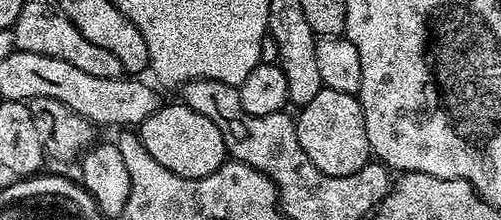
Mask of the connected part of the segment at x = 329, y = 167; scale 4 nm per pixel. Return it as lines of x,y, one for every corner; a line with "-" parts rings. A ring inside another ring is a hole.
326,88
317,92
317,96
313,96
313,100
298,111
295,127
305,156
309,156
309,160
313,160
313,164
329,176
349,176
372,161
369,136
365,132
365,116
354,94

